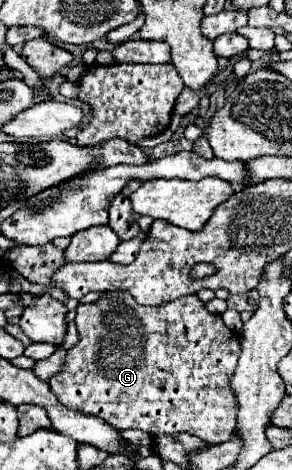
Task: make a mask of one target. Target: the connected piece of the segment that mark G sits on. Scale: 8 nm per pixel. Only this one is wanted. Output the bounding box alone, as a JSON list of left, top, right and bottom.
[48,292,240,444]

